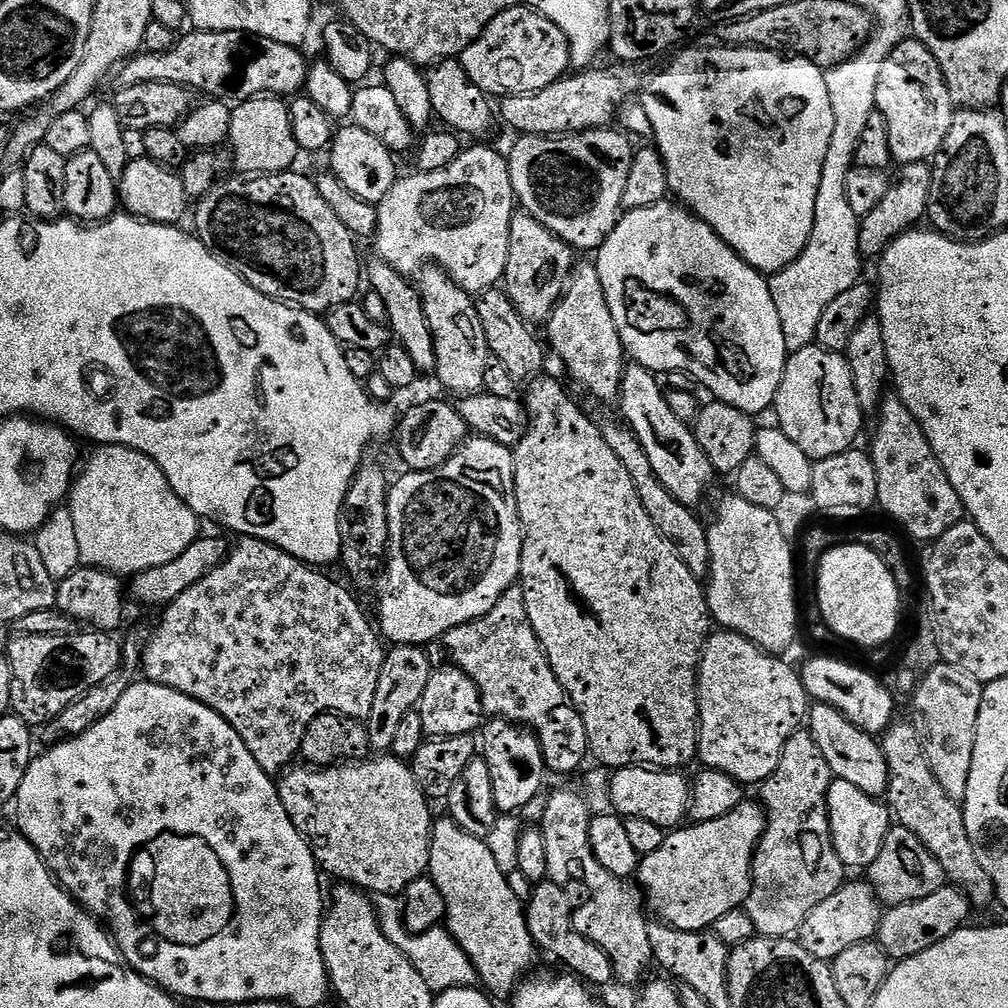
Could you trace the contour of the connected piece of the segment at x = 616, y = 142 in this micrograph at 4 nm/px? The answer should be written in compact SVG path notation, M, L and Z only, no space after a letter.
M607 127L559 138L520 136L512 153L507 153L506 156L517 205L538 222L542 222L546 230L581 253L591 253L604 245L622 215L622 193L626 190L626 178L630 175L634 144L631 144L632 140L623 131L612 131L616 130Z

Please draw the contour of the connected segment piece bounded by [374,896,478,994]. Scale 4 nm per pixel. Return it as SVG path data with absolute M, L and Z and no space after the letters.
M376 896L376 917L380 929L386 938L412 963L412 968L422 974L426 986L430 986L433 994L439 994L451 988L470 988L477 983L478 977L470 958L458 946L455 938L448 933L447 927L431 928L425 932L411 933L404 926L404 906L400 896Z

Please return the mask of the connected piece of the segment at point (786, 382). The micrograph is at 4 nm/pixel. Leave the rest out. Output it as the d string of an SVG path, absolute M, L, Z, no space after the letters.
M815 346L789 355L788 365L782 374L782 386L778 386L775 412L775 423L786 434L786 438L790 438L790 442L797 444L814 462L849 451L855 445L852 443L859 438L860 427L866 420L866 414L860 409L858 394L854 390L854 378L847 359L841 353Z

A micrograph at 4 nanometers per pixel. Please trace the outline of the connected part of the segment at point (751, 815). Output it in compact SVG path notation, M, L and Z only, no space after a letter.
M759 803L739 804L726 818L714 818L714 822L693 823L692 828L681 826L669 831L662 846L654 854L643 857L638 869L638 884L647 907L657 912L659 919L672 928L687 932L711 929L730 910L741 907L752 889L752 859L764 834L766 817Z

